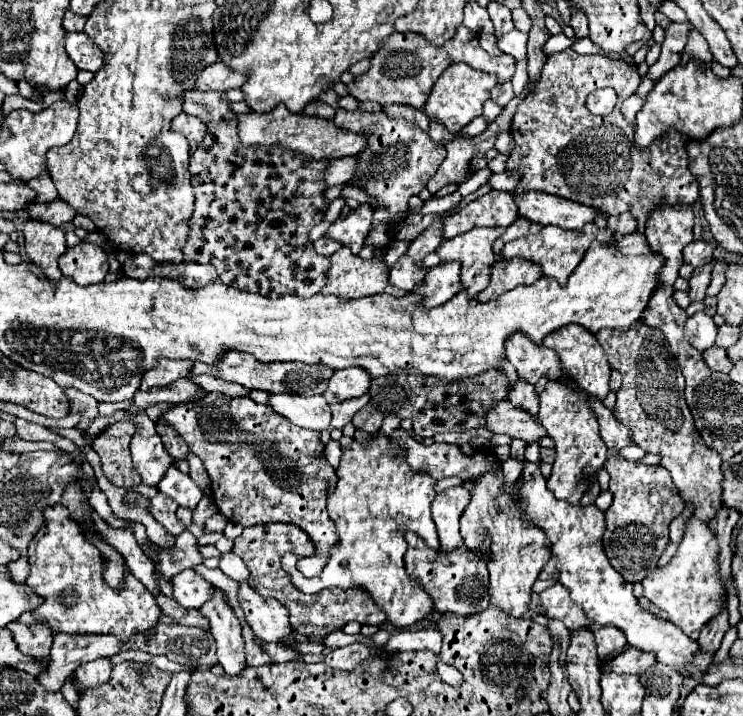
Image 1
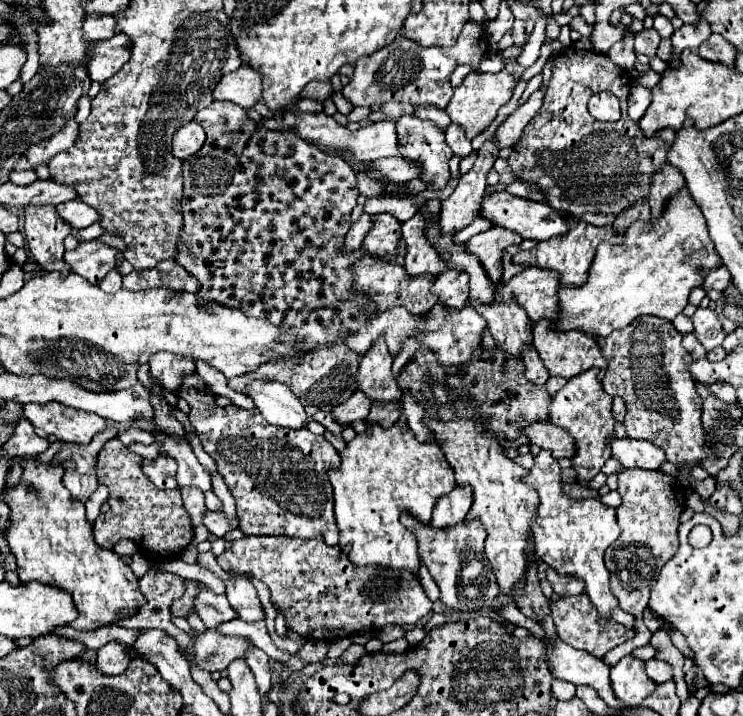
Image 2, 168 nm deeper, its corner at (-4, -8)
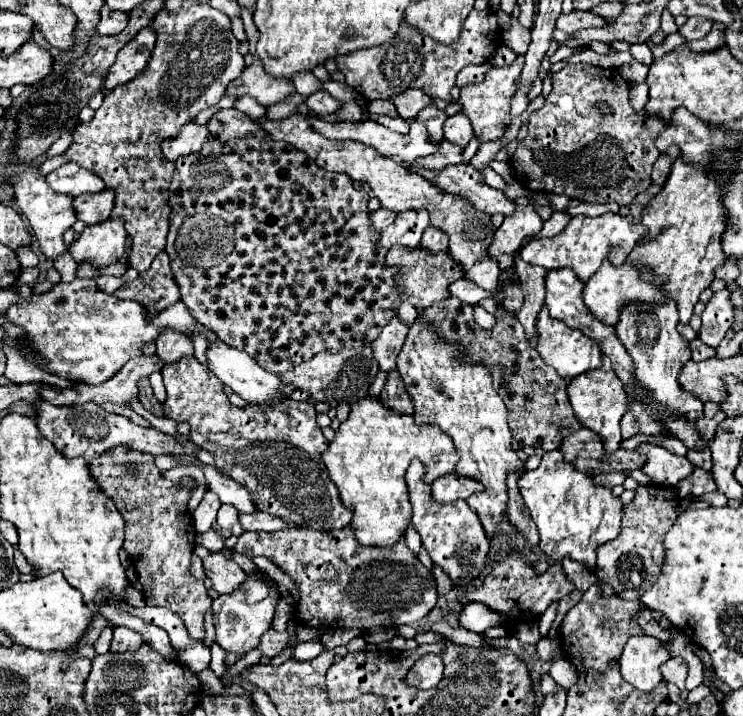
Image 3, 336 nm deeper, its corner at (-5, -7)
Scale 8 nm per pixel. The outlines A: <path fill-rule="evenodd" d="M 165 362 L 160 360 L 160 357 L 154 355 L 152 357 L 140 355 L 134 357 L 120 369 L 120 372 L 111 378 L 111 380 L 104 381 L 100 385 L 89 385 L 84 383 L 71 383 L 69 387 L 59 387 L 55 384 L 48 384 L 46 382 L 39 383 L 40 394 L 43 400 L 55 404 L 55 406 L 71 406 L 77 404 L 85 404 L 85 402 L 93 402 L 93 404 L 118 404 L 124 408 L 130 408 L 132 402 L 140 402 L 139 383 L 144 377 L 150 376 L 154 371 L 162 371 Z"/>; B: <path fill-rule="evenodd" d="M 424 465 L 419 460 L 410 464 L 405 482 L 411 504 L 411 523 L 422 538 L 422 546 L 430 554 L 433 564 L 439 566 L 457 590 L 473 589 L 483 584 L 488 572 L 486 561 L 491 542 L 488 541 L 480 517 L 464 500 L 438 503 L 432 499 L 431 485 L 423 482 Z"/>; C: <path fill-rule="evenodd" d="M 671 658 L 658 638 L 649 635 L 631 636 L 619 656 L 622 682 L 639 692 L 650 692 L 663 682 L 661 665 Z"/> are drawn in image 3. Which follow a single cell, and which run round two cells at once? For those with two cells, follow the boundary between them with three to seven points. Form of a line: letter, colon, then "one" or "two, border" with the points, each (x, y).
A: one
B: one
C: one

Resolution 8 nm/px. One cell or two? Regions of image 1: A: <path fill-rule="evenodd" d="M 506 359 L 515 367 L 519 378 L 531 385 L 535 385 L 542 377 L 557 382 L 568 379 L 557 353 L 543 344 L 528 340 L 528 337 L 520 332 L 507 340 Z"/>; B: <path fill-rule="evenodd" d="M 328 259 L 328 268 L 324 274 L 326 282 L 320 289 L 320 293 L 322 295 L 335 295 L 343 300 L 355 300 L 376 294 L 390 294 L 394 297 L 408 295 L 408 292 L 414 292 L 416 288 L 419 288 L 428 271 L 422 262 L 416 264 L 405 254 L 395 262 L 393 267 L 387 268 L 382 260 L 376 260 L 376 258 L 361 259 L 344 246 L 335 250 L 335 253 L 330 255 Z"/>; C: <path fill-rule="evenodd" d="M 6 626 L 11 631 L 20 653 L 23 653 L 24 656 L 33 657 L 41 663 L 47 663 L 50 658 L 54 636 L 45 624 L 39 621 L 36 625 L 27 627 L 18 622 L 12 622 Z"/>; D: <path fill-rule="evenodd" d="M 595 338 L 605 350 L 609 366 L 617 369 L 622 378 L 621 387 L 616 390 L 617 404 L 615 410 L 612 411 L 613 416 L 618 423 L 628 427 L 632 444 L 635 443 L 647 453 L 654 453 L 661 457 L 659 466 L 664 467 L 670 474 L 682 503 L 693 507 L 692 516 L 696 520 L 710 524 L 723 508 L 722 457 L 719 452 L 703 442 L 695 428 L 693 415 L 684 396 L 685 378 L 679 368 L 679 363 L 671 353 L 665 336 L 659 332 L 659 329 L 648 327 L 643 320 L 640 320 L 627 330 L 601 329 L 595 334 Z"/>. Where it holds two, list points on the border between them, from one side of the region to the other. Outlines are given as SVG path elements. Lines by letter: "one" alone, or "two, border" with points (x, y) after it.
A: one
B: two, border (389, 268), (387, 270), (387, 280), (407, 292)
C: one
D: one

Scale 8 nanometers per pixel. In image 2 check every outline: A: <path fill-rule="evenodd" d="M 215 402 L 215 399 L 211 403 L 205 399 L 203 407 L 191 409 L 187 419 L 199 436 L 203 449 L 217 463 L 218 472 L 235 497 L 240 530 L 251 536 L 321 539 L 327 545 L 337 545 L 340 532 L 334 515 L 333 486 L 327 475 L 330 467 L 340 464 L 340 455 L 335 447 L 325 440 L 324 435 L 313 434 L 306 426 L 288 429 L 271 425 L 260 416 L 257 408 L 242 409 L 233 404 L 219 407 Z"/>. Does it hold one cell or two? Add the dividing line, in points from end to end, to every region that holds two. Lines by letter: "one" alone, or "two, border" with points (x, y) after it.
A: one

